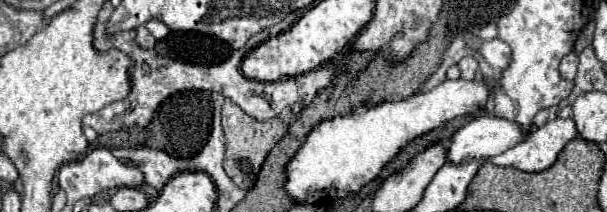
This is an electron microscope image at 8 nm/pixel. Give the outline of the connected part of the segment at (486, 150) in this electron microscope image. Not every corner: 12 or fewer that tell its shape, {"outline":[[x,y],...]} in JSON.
{"outline":[[480,116],[450,140],[446,162],[466,164],[520,144],[518,124]]}

